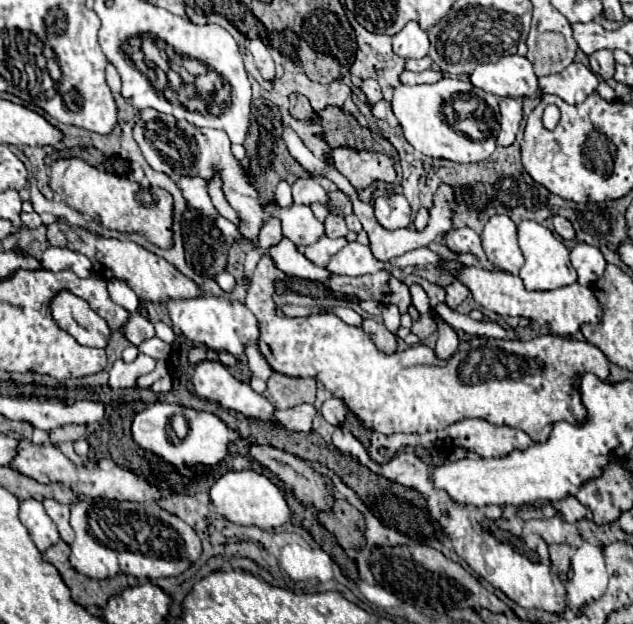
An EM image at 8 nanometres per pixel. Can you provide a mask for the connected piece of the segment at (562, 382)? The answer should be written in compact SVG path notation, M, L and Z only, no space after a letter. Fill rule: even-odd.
M263 256L253 272L253 278L251 278L251 286L247 290L247 300L245 300L245 306L255 314L259 323L259 330L261 330L261 336L259 336L259 350L261 354L267 358L269 366L279 372L279 374L293 374L297 376L297 368L307 368L305 376L313 376L313 378L319 378L325 386L325 390L329 390L333 396L341 398L345 402L345 406L363 422L365 428L369 430L375 430L375 432L381 432L381 434L395 434L395 432L405 432L405 434L411 434L411 432L417 432L417 434L423 434L423 432L429 432L429 430L443 430L455 422L461 422L465 418L481 418L481 420L487 420L495 426L511 426L511 428L517 428L517 430L523 430L527 432L535 442L545 442L549 438L549 432L553 428L553 424L561 422L561 420L567 420L575 426L581 426L587 422L587 410L581 402L581 392L577 388L577 380L585 374L585 372L591 372L595 374L601 382L607 382L609 378L609 360L605 358L605 354L601 350L597 350L593 344L589 342L579 342L579 340L569 340L569 338L559 338L559 336L539 336L535 340L529 340L529 342L523 342L523 340L499 340L499 338L481 338L481 336L475 336L471 338L469 342L463 342L461 344L461 350L457 350L451 358L447 360L439 360L433 352L433 348L429 348L424 344L416 344L404 351L395 352L391 356L379 352L375 348L375 344L371 342L371 338L361 330L361 328L355 328L355 326L349 326L345 324L339 316L335 314L311 314L307 318L287 318L287 316L277 316L277 306L273 302L273 292L275 292L274 283L277 280L286 280L288 275L279 270L275 266L275 262L269 258L269 256Z

